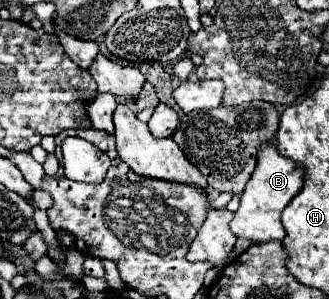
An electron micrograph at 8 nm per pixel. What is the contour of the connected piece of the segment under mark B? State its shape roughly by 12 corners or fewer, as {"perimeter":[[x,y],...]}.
{"perimeter":[[274,144],[230,222],[254,244],[284,240],[280,214],[300,192],[302,172]]}

